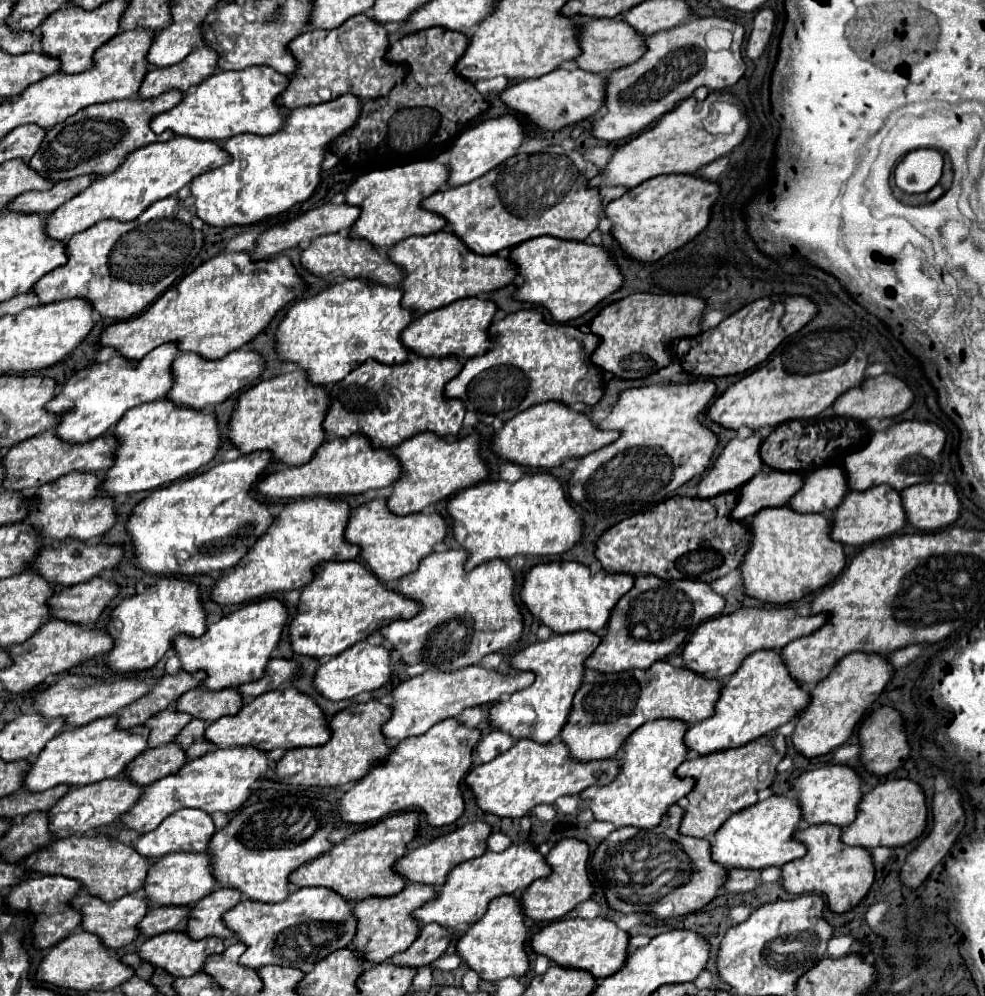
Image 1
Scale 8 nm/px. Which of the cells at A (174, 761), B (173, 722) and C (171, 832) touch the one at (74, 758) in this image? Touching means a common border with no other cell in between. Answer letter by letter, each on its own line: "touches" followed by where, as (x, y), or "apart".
A: touches (133, 760)
B: touches (147, 735)
C: apart

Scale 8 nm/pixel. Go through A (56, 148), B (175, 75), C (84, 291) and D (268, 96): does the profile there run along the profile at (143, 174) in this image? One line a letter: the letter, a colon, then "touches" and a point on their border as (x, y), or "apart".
A: touches (133, 150)
B: apart
C: touches (120, 220)
D: touches (196, 139)

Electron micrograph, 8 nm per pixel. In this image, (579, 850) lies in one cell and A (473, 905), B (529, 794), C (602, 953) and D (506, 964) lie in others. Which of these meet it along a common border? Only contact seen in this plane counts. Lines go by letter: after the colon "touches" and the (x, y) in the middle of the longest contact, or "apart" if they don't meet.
A: touches (538, 878)
B: apart
C: touches (557, 919)
D: touches (521, 908)

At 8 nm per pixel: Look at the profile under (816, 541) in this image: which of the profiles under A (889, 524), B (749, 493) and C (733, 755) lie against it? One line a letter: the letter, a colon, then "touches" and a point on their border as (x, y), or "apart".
A: touches (830, 535)
B: touches (765, 508)
C: apart

